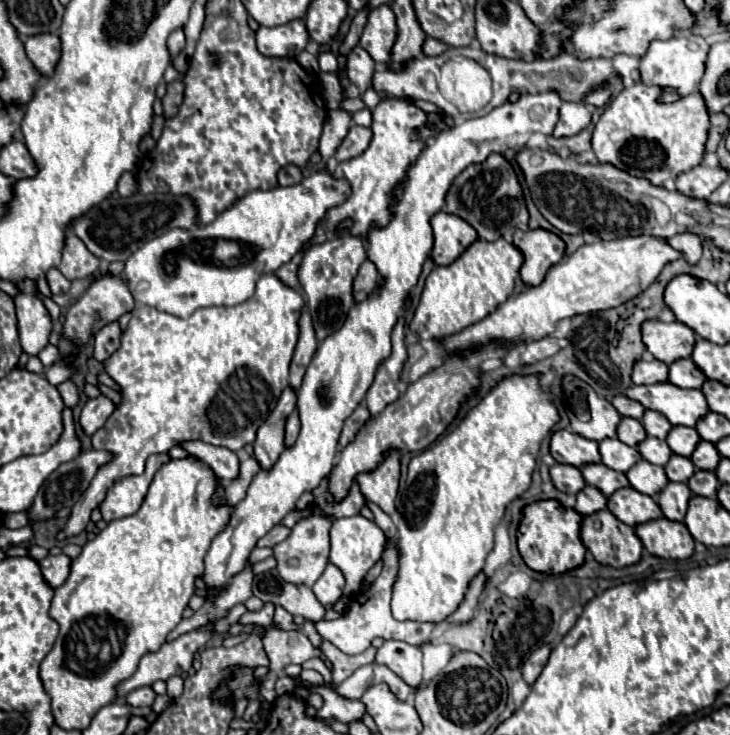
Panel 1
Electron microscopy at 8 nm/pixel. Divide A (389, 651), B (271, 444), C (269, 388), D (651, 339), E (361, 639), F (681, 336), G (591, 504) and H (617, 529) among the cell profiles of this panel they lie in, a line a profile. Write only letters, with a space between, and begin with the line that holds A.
A
B
C
D F
E
G
H

